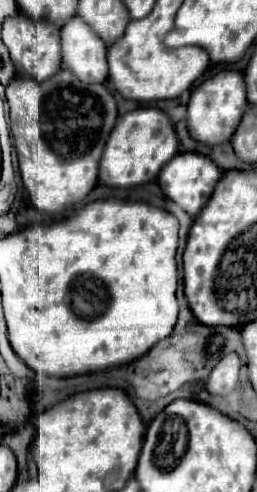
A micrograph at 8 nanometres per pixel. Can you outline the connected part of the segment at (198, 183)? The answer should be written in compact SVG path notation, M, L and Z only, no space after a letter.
M180 152L162 168L158 182L160 182L162 192L170 200L174 200L178 206L182 206L190 216L196 216L204 208L204 204L210 200L220 174L222 174L222 170L210 158L196 154L196 152Z

